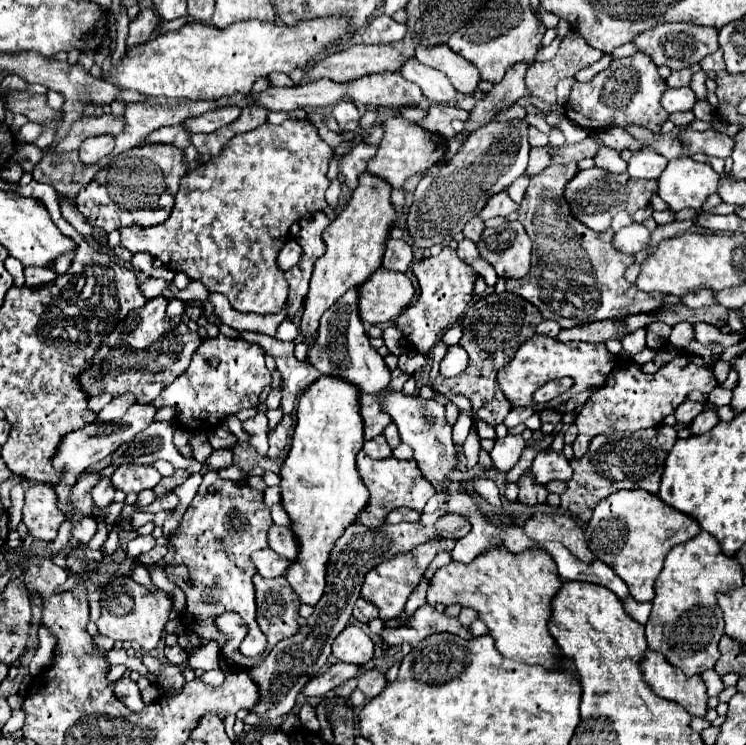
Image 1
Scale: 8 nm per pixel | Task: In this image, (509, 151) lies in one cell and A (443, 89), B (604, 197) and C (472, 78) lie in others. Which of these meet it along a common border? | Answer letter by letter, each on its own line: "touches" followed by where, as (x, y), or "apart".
A: apart
B: apart
C: apart

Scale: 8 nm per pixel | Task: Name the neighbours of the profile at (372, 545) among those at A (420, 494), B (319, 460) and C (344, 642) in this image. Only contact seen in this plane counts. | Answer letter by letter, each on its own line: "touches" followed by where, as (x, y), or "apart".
A: touches (370, 526)
B: touches (328, 559)
C: touches (337, 635)

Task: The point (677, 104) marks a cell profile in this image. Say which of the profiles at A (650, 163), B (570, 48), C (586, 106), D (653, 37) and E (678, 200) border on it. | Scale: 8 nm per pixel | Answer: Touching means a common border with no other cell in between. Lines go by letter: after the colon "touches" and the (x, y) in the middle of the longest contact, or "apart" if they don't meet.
A: apart
B: apart
C: touches (661, 103)
D: apart
E: apart

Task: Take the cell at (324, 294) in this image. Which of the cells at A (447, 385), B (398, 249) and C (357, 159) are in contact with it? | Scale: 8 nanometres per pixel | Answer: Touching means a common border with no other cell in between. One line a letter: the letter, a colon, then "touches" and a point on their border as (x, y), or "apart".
A: apart
B: touches (384, 251)
C: touches (358, 178)

